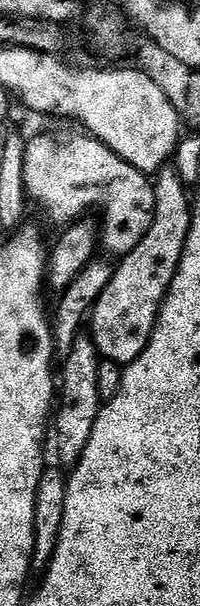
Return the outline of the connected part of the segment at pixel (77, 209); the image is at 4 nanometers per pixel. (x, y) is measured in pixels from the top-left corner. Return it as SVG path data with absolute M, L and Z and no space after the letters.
M90 134L75 136L70 140L67 136L35 136L26 141L24 164L24 186L28 197L39 203L39 208L58 226L67 226L80 219L86 208L95 204L95 160L112 159L113 153L102 140L96 140Z

